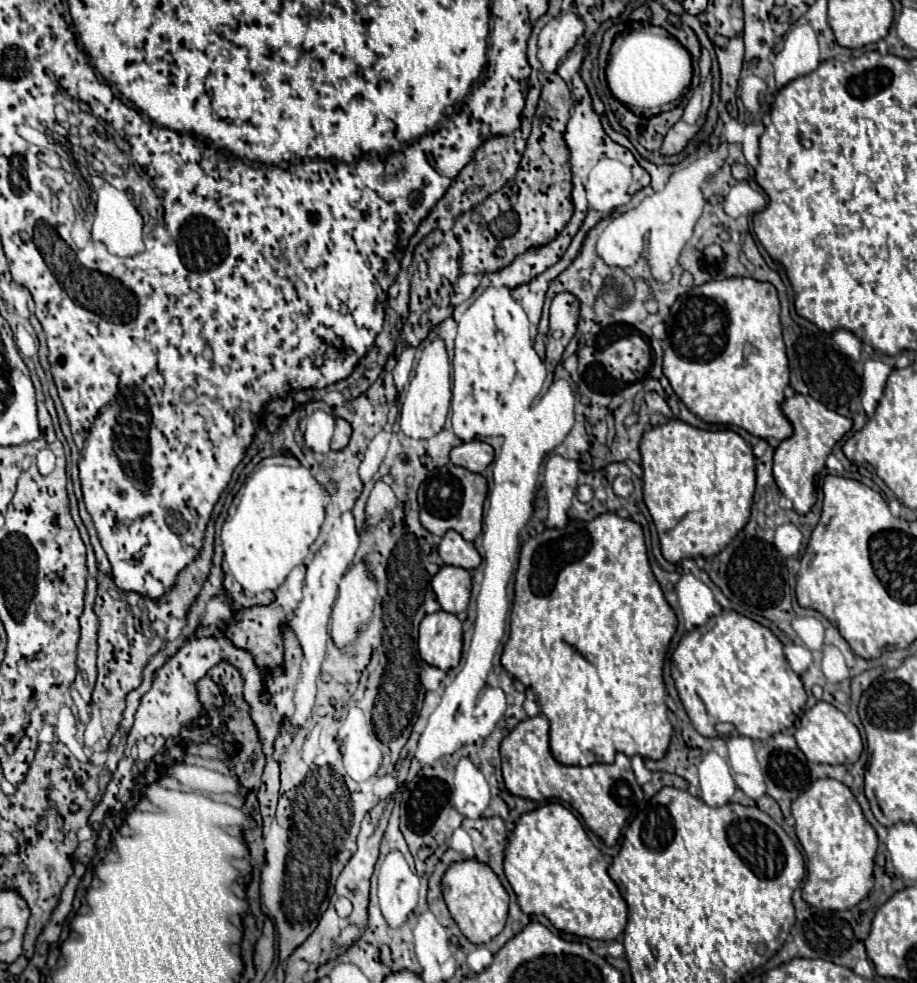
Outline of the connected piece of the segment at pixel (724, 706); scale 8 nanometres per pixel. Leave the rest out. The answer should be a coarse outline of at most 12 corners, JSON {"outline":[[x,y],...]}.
{"outline":[[726,612],[672,654],[680,700],[768,740],[806,704],[782,642]]}

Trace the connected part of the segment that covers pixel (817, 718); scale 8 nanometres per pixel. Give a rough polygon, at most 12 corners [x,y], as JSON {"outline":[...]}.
{"outline":[[818,702],[794,738],[818,764],[854,764],[858,728],[836,706]]}

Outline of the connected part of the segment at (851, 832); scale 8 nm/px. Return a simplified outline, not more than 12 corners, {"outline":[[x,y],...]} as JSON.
{"outline":[[850,788],[792,802],[808,856],[802,898],[850,910],[874,886],[878,836]]}

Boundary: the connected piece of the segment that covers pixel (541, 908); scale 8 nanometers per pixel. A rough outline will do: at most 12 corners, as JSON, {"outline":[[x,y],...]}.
{"outline":[[560,804],[520,816],[504,870],[524,914],[616,940],[628,906]]}

